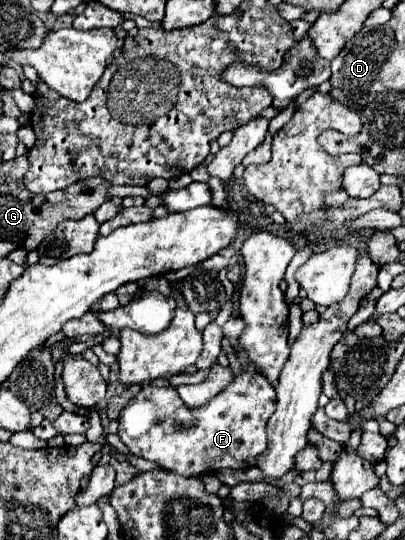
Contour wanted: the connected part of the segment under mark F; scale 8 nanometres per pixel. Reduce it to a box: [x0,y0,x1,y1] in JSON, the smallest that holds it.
[119,369,277,477]

